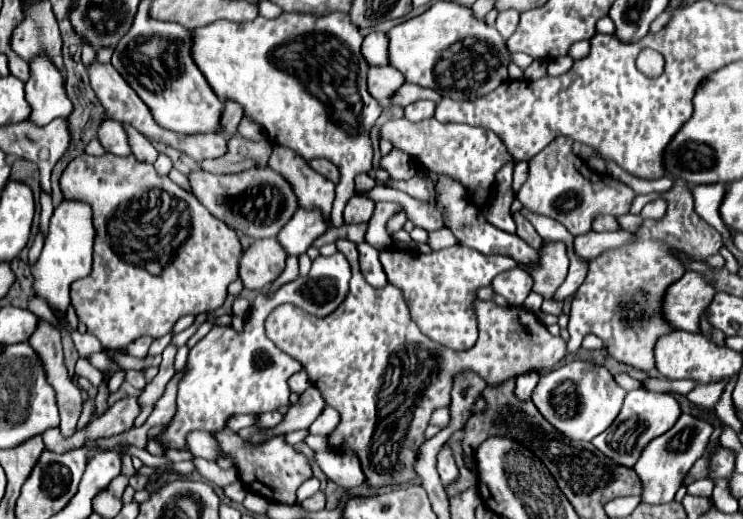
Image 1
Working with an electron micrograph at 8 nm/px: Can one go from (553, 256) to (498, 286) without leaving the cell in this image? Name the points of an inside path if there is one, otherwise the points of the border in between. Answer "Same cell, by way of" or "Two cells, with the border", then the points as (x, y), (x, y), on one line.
Two cells, with the border (518, 266), (521, 269), (524, 269), (531, 276), (531, 279), (533, 280), (532, 290)

